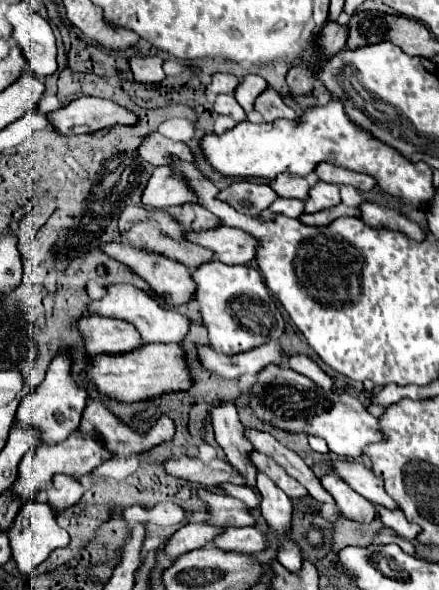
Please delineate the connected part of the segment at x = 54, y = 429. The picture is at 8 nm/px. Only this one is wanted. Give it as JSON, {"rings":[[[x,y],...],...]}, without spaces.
{"rings":[[[61,351],[49,365],[43,383],[31,391],[17,409],[17,425],[37,427],[41,431],[43,443],[59,443],[69,437],[79,427],[79,419],[83,415],[87,401],[87,387],[85,383],[77,383],[71,375],[71,355]]]}

